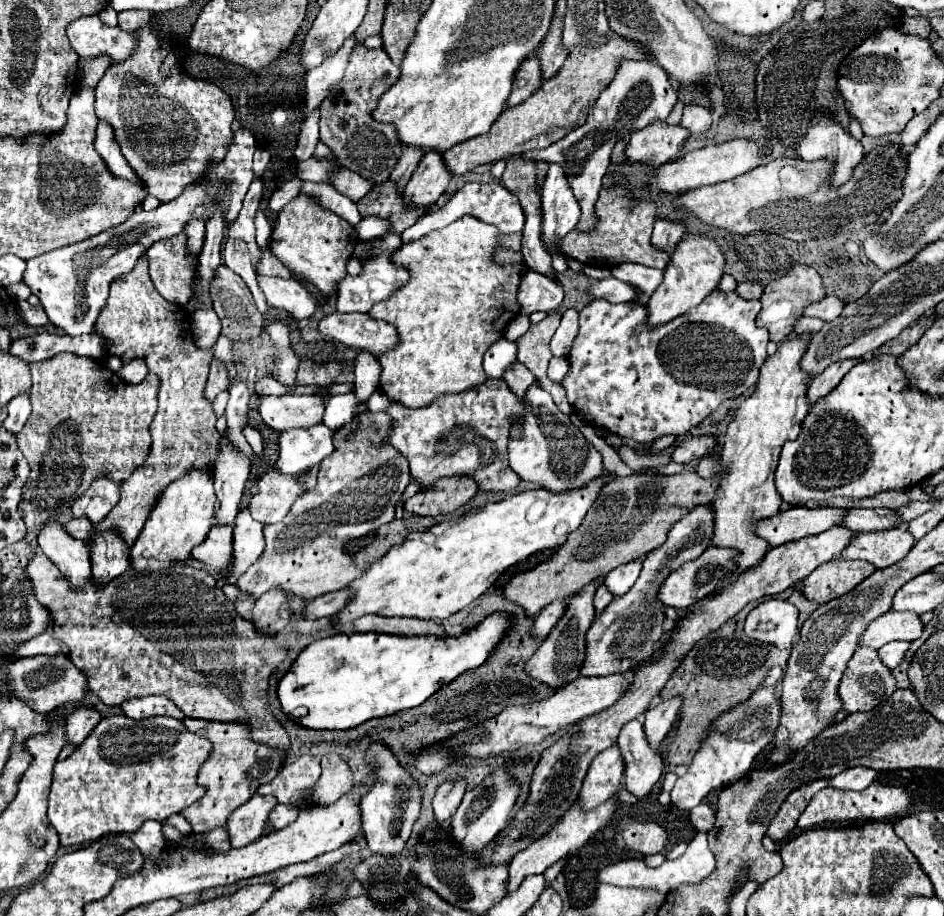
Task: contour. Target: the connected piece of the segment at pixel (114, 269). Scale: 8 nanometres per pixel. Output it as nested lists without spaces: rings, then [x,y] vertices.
[[[235,130],[233,140],[227,148],[227,154],[221,162],[213,162],[207,166],[207,172],[197,182],[189,184],[181,196],[171,202],[159,204],[159,208],[145,212],[135,210],[123,224],[103,230],[97,236],[87,240],[51,250],[47,254],[35,256],[27,260],[27,270],[23,274],[23,282],[31,288],[31,292],[39,298],[45,314],[49,316],[51,324],[65,330],[69,336],[89,334],[97,322],[99,312],[107,304],[109,284],[115,276],[127,274],[139,260],[139,256],[157,240],[181,234],[187,222],[193,216],[207,216],[207,220],[217,212],[225,212],[225,222],[233,224],[239,210],[243,196],[253,180],[251,158],[255,152],[255,138],[249,130]]]

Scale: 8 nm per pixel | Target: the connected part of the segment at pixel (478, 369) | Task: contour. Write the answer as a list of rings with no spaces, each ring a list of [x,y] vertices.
[[[469,214],[441,230],[433,230],[419,240],[403,244],[391,254],[393,262],[409,270],[409,282],[399,288],[391,298],[375,304],[369,312],[371,318],[385,320],[397,328],[399,344],[383,354],[373,354],[381,364],[379,388],[393,402],[407,408],[425,408],[443,394],[457,394],[481,386],[489,376],[483,370],[483,354],[491,344],[505,336],[507,324],[519,314],[517,290],[527,272],[525,260],[497,264],[497,248],[521,254],[521,232],[501,234],[495,226],[485,224]]]

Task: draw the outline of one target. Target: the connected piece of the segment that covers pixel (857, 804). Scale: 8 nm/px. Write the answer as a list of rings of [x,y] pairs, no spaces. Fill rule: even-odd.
[[[873,782],[871,786],[867,786],[863,792],[845,792],[845,790],[831,790],[831,788],[823,788],[819,790],[809,806],[805,808],[805,812],[799,816],[797,826],[799,828],[813,828],[817,824],[823,822],[841,822],[841,820],[881,820],[887,816],[897,816],[901,810],[907,808],[909,796],[903,788],[895,788],[895,786],[885,786],[881,782]]]

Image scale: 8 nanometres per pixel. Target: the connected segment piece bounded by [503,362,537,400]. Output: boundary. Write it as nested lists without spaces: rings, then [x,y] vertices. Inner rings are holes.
[[[515,362],[515,364],[505,372],[503,380],[507,380],[509,386],[513,388],[513,392],[523,400],[527,388],[533,386],[537,378],[535,378],[535,374],[533,374],[529,368],[525,368],[521,362]]]

